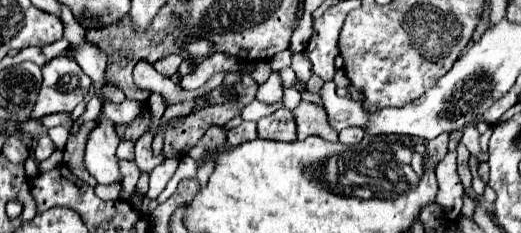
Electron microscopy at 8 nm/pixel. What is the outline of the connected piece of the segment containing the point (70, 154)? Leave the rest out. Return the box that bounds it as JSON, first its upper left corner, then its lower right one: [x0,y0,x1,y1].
[64,125,96,187]

